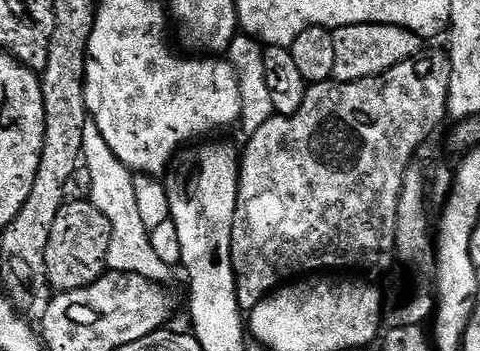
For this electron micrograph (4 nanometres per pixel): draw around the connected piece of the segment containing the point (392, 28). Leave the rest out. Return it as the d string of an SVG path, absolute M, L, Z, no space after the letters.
M357 24L333 29L332 46L335 47L335 66L333 79L343 84L353 84L362 79L382 76L390 68L405 60L413 60L423 51L423 41L408 28L397 28L395 24Z

